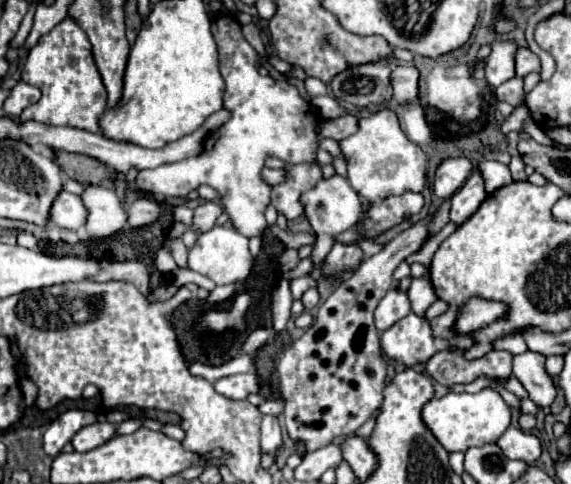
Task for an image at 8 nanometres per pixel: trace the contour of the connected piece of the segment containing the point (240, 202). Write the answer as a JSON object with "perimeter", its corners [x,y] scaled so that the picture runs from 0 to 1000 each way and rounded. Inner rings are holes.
{"perimeter":[[[378,33],[371,41],[371,70],[385,103],[385,149],[396,165],[392,223],[406,231],[403,248],[361,289],[350,322],[284,339],[266,351],[245,351],[238,380],[252,397],[284,401],[291,409],[322,409],[350,380],[364,380],[385,401],[389,426],[417,479],[434,492],[459,488],[469,471],[462,450],[469,417],[455,417],[455,405],[466,401],[466,376],[459,368],[466,322],[497,326],[501,339],[546,339],[560,293],[567,285],[595,293],[620,277],[627,269],[627,244],[599,240],[588,248],[560,248],[553,227],[546,227],[515,178],[480,165],[476,157],[455,157],[448,140],[452,112],[427,83],[410,33]]]}

